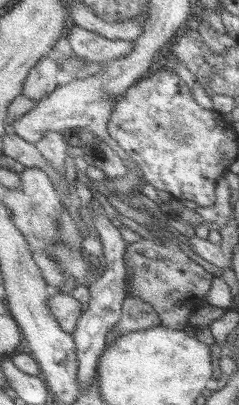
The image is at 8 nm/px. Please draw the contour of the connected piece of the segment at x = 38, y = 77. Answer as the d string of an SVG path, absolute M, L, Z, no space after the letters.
M55 55L42 57L27 72L20 94L33 100L35 103L51 93L57 86L57 65Z

